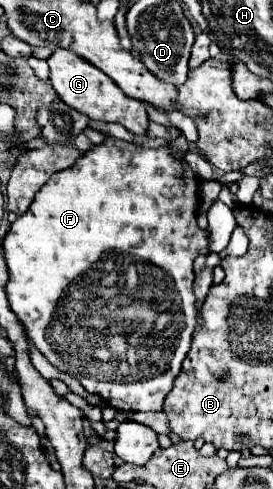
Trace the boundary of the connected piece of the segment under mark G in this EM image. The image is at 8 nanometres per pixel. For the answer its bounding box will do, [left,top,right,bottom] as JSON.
[47,49,147,135]

